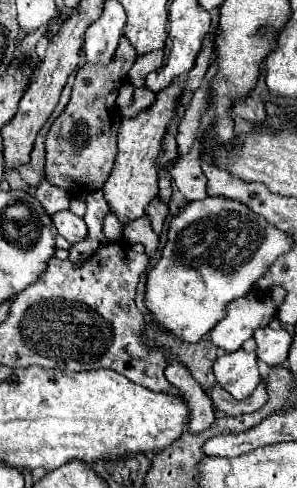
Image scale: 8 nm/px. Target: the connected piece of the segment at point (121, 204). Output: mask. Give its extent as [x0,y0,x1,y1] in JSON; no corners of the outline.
[103,80,181,224]

